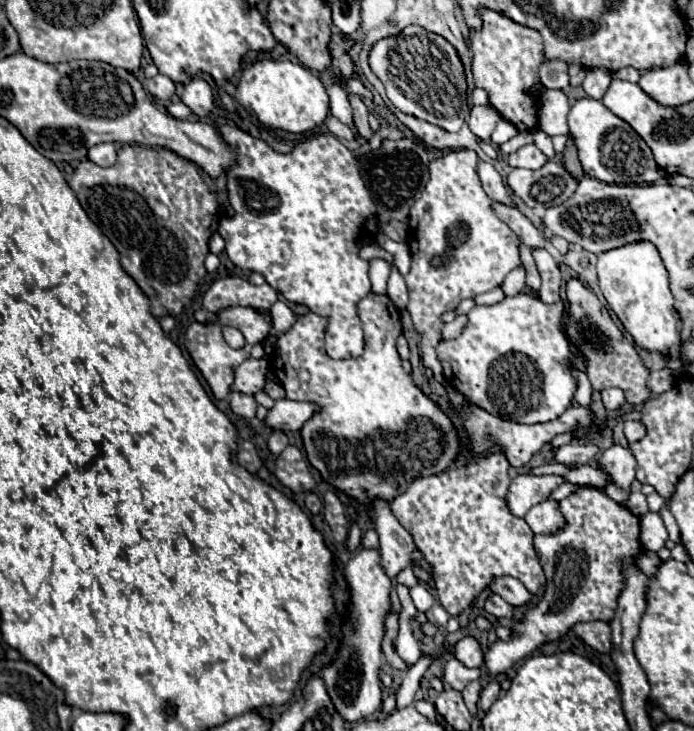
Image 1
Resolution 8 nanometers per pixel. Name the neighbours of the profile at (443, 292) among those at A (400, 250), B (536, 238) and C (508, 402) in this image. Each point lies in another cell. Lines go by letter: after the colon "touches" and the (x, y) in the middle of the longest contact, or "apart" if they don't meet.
A: touches (410, 256)
B: touches (504, 222)
C: touches (440, 362)

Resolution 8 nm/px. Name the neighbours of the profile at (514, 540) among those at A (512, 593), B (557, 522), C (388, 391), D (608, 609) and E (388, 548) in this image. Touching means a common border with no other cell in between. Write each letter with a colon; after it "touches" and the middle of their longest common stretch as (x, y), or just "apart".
A: touches (514, 578)
B: touches (529, 526)
C: touches (413, 480)
D: touches (540, 564)
E: touches (412, 538)

